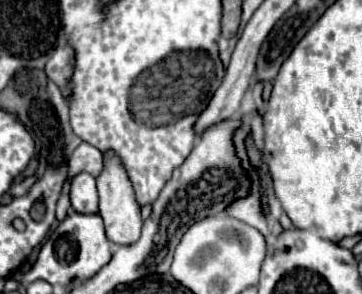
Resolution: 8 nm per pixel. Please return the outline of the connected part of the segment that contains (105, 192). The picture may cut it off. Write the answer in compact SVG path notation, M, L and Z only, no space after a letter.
M113 152L103 154L103 160L105 160L105 168L103 168L101 176L97 178L97 190L99 190L99 214L105 222L105 234L107 234L109 242L129 246L129 244L139 240L141 226L143 226L141 212L139 212L139 206L135 202L135 194L133 194L129 178L123 170L121 160Z

